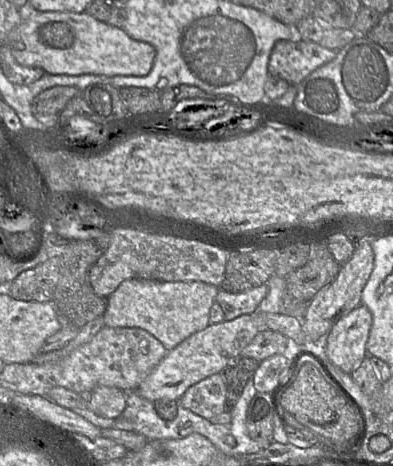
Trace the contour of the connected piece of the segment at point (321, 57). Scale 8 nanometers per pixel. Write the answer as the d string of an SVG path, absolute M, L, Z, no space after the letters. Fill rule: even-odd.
M291 26L291 38L277 41L268 60L269 76L280 77L290 85L298 85L319 66L331 61L338 50L323 47L313 41L296 39L297 29Z

